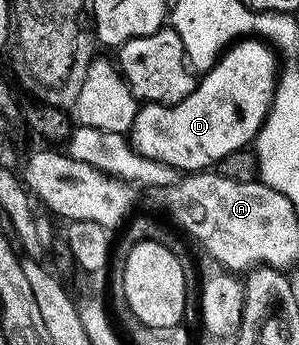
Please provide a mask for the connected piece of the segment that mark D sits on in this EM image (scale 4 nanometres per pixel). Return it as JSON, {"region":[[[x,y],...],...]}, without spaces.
{"region":[[[248,36],[229,45],[214,65],[197,81],[194,92],[173,106],[150,102],[139,107],[130,131],[132,149],[150,160],[165,162],[178,172],[204,172],[215,167],[224,156],[243,150],[255,139],[272,107],[278,77],[278,54],[269,43]]]}

